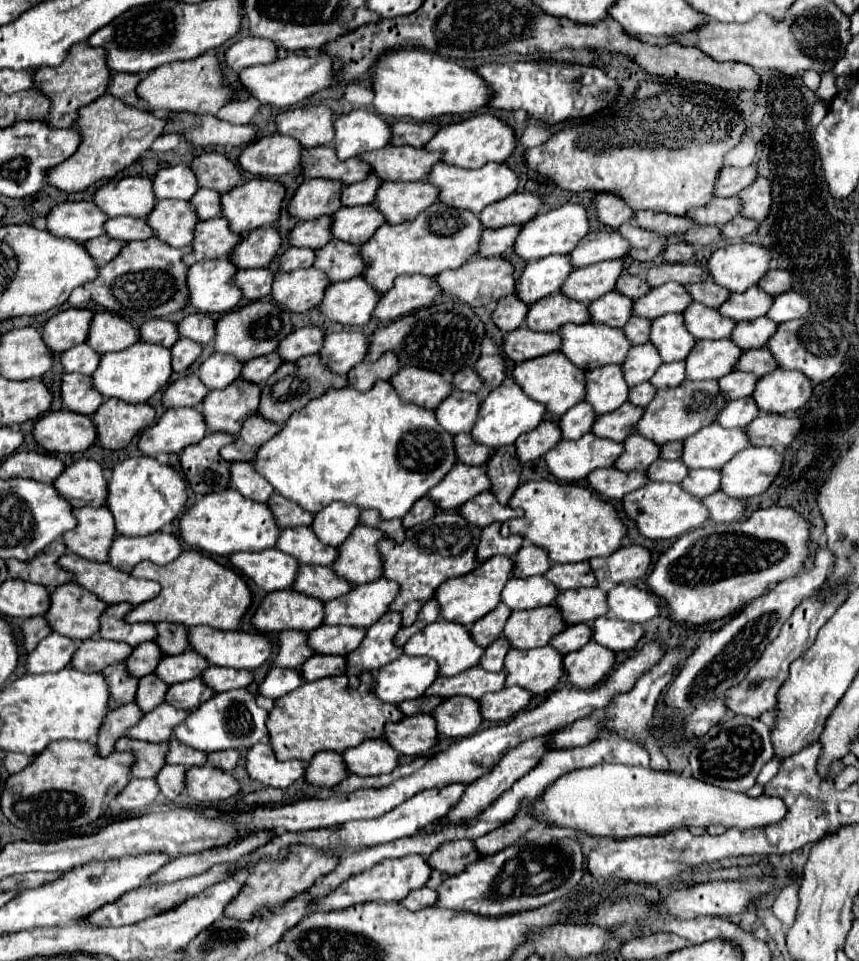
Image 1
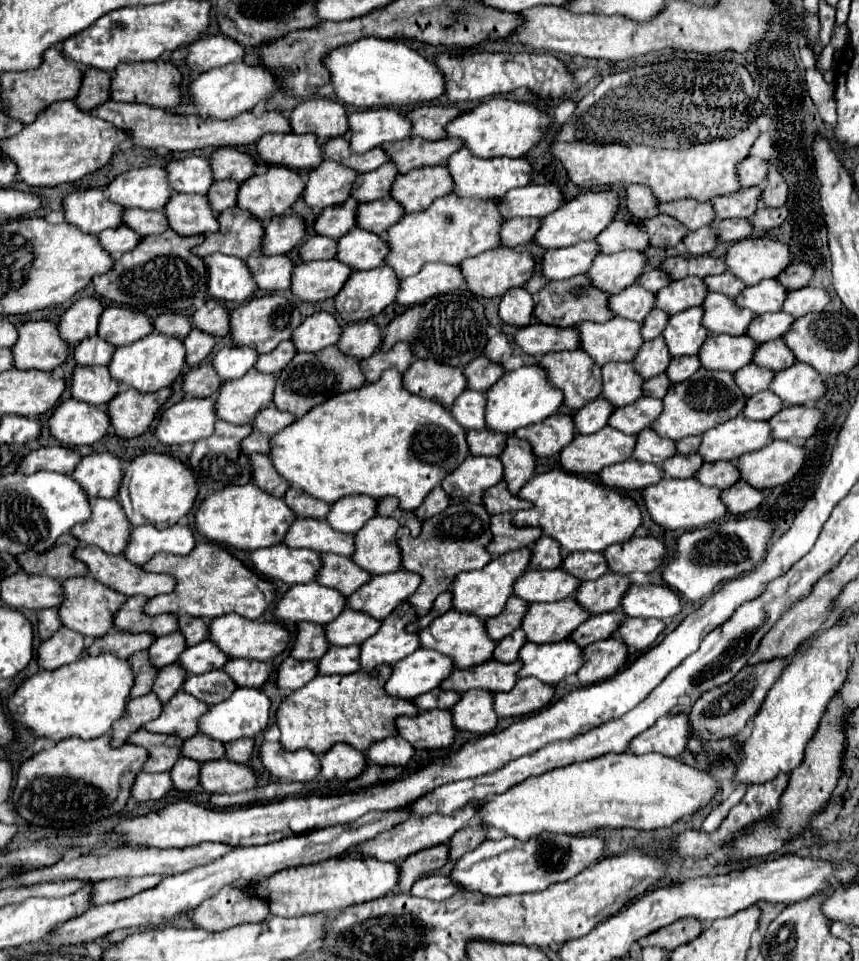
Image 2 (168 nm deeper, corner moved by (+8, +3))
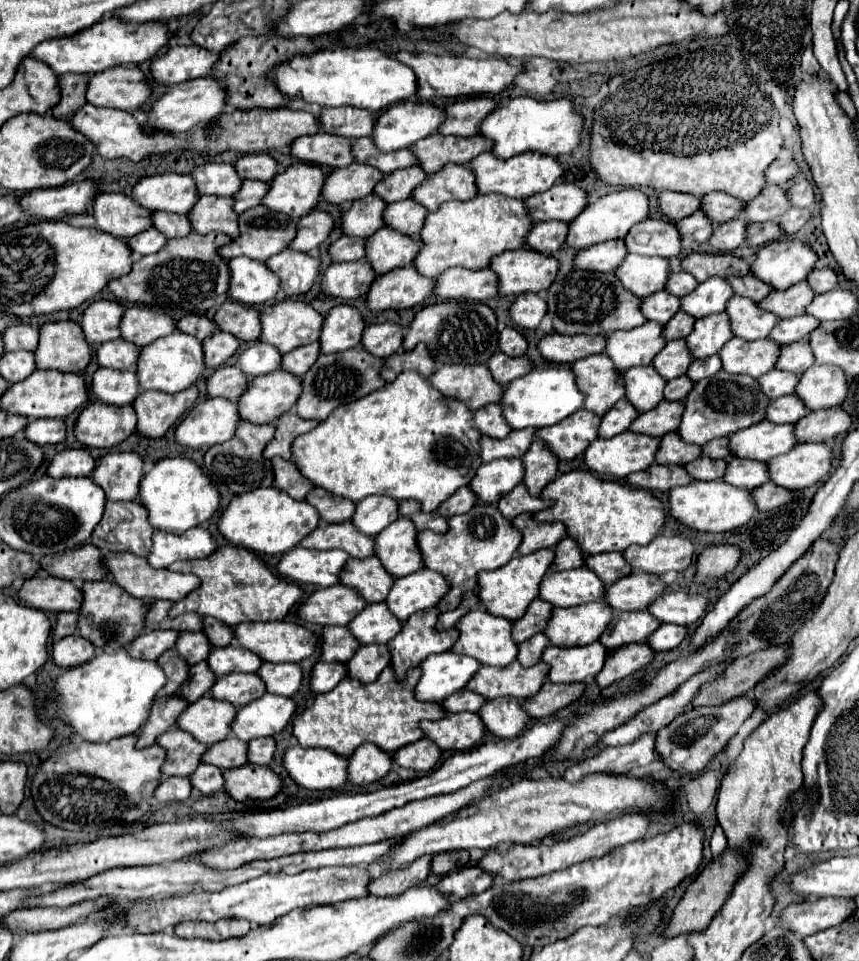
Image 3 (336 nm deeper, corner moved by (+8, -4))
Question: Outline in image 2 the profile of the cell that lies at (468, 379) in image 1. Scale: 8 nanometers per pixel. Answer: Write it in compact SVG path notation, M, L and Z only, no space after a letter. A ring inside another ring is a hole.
M478 356L478 360L472 360L464 368L464 372L466 372L466 378L470 380L470 388L486 392L496 380L500 380L500 376L504 374L504 366L492 362L486 356Z

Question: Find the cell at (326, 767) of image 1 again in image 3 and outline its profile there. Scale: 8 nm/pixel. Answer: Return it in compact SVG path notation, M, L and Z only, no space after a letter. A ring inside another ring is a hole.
M362 743L354 755L348 757L348 783L370 785L382 779L392 769L392 755L384 753L372 743Z

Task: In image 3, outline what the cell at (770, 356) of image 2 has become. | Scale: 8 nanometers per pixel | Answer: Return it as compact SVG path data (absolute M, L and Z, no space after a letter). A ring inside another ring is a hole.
M798 341L798 343L790 343L790 345L780 347L778 365L776 365L778 369L802 375L812 365L814 365L814 355L812 355L810 345L806 341Z

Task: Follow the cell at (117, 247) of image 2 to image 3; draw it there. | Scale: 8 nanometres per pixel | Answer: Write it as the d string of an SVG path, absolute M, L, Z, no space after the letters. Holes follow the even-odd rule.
M146 229L134 237L128 237L126 243L134 255L144 257L144 255L150 255L154 251L160 251L166 245L166 237L162 233L158 233L156 229Z

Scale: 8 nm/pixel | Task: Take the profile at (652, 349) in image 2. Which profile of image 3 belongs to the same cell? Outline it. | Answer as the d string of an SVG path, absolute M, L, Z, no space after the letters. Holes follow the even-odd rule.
M676 339L676 341L666 343L666 347L654 357L652 367L664 379L676 379L686 373L690 363L692 363L692 357L690 357L690 351L688 351L684 339Z

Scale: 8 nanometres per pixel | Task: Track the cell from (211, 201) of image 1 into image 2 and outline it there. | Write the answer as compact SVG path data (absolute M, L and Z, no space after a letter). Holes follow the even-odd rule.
M218 180L210 188L210 204L214 204L216 212L222 212L226 208L236 206L236 196L238 196L240 182L236 180Z

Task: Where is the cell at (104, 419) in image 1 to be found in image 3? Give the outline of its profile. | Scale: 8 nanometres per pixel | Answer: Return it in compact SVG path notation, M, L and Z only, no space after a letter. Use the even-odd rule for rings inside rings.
M190 387L174 395L162 391L140 393L132 403L138 417L136 433L152 439L162 437L194 405L196 397L198 397L196 387Z

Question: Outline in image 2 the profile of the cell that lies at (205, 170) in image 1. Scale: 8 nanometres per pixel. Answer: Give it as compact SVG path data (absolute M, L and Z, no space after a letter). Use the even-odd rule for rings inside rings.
M220 148L210 158L214 166L214 178L230 178L238 180L240 184L246 182L256 172L256 160L236 148Z

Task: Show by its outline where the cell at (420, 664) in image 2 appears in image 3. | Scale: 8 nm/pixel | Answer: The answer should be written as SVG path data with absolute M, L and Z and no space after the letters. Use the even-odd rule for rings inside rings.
M446 651L426 657L418 667L420 679L414 685L414 697L418 701L440 703L448 695L464 689L468 679L480 669L480 663L472 657Z

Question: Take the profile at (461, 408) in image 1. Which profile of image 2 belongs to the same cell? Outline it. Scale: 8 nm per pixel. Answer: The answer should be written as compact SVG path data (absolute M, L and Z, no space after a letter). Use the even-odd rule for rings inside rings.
M466 390L464 396L458 396L450 412L454 412L454 418L466 428L466 430L484 430L486 410L486 394L476 390Z

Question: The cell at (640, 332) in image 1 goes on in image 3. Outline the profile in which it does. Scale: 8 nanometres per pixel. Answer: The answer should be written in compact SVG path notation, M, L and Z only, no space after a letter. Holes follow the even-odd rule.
M678 311L678 315L674 315L674 319L670 319L670 323L664 325L662 337L664 337L666 341L686 337L686 335L692 331L692 325L694 325L694 317Z

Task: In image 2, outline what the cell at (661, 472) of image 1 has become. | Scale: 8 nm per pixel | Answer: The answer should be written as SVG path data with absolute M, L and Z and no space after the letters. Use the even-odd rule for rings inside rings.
M676 454L662 464L664 472L672 478L692 478L702 468L704 458L698 454Z

